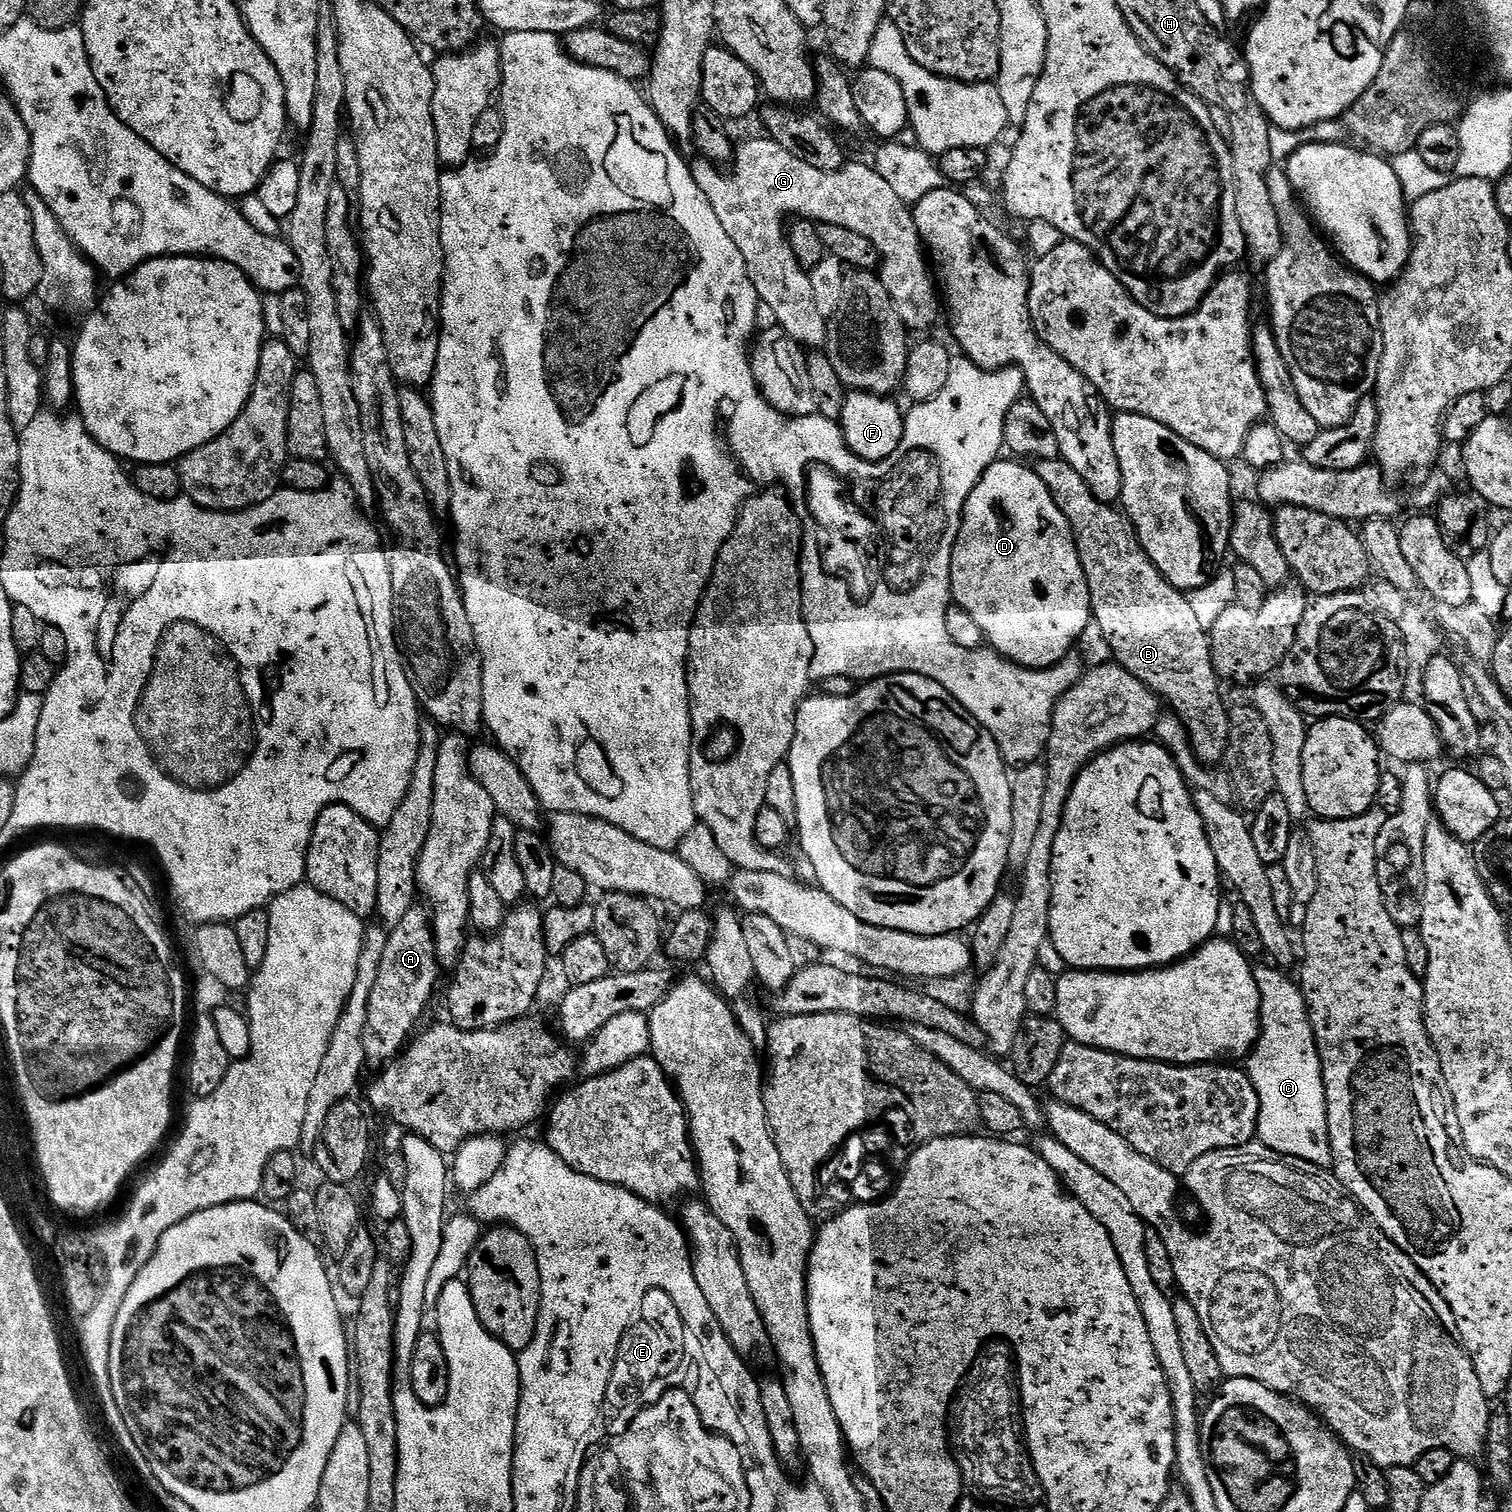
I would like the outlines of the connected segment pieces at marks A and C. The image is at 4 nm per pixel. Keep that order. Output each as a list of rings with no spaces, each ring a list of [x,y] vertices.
[[[414,906],[406,915],[399,917],[388,932],[386,954],[382,954],[382,966],[374,988],[370,990],[366,1010],[364,1058],[369,1065],[387,1065],[404,1051],[410,1037],[417,1031],[416,1023],[424,1007],[436,992],[436,979],[442,968],[436,959],[436,942],[432,939],[429,913],[421,908]]]
[[[1267,967],[1255,969],[1260,991],[1260,1036],[1246,1060],[1247,1074],[1260,1096],[1256,1134],[1259,1143],[1272,1152],[1331,1169],[1326,1086],[1304,990],[1279,967]]]

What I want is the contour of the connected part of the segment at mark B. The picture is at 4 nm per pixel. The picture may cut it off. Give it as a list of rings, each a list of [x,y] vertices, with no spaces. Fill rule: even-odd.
[[[1062,458],[1059,460],[1041,460],[1034,471],[1042,482],[1046,482],[1046,490],[1058,502],[1058,510],[1070,522],[1072,536],[1076,540],[1076,555],[1082,562],[1082,570],[1086,574],[1086,586],[1090,590],[1092,603],[1092,619],[1102,626],[1106,634],[1106,642],[1110,642],[1115,663],[1125,668],[1134,678],[1138,678],[1157,696],[1163,698],[1173,713],[1179,716],[1188,730],[1188,743],[1196,757],[1203,765],[1216,764],[1225,759],[1230,734],[1230,708],[1224,705],[1224,696],[1220,693],[1221,677],[1216,674],[1212,661],[1212,641],[1209,629],[1194,614],[1188,596],[1181,592],[1164,577],[1157,561],[1148,557],[1146,549],[1140,545],[1134,529],[1128,520],[1119,512],[1119,507],[1102,504],[1094,494],[1090,494],[1090,486],[1082,482],[1082,474],[1074,470]]]

